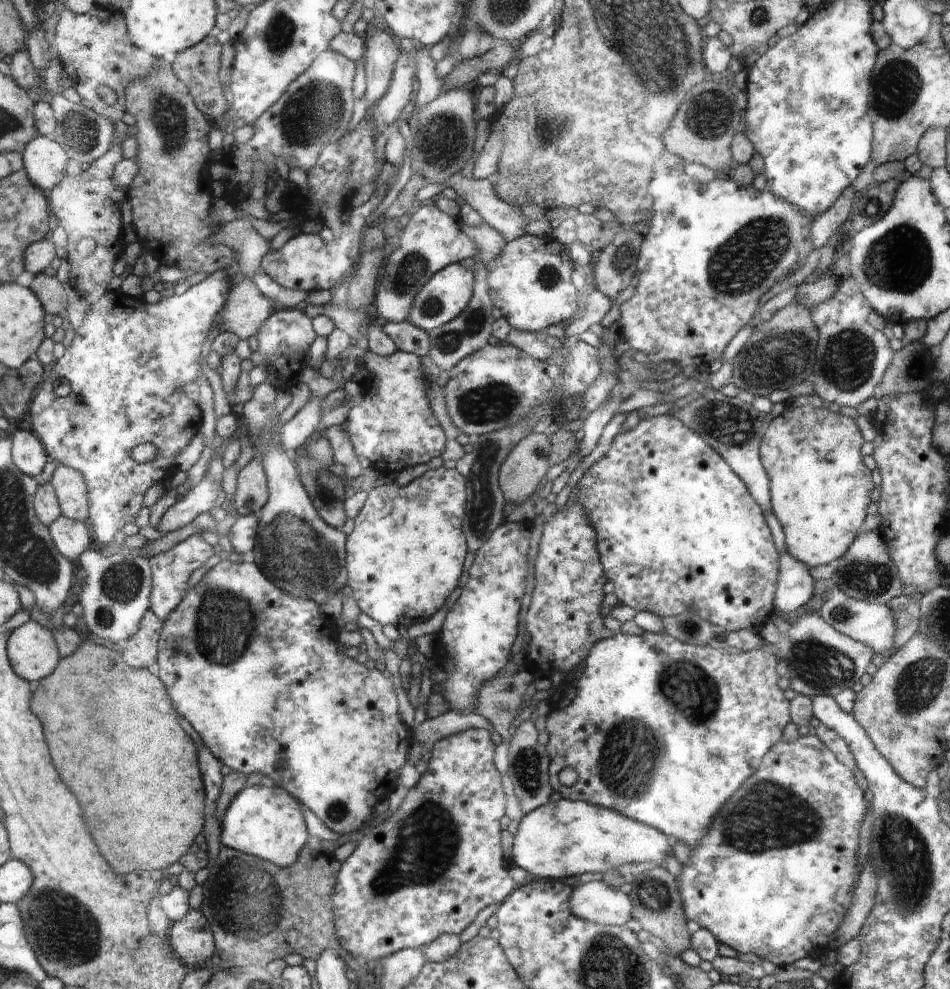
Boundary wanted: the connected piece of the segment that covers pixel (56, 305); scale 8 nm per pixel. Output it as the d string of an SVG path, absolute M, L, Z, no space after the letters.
M47 273L39 274L30 287L41 298L48 313L66 316L68 294L64 284L57 277L51 277Z

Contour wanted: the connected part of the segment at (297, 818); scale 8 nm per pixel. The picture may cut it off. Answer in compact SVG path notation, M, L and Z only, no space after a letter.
M267 781L247 786L231 804L223 820L223 843L239 851L272 861L281 867L290 867L299 858L308 834L301 802L294 800L287 790Z

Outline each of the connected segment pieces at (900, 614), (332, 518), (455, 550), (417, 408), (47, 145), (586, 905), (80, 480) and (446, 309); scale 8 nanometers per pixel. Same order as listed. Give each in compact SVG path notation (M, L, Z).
M900 596L900 600L896 600L896 604L890 604L892 608L892 616L896 616L895 619L895 634L892 646L884 652L878 653L874 662L876 668L880 668L883 664L889 661L889 658L895 654L895 652L903 647L909 638L912 638L916 631L919 630L920 611L918 608L918 602L910 596Z
M320 437L316 441L312 441L314 444L308 446L308 454L312 456L302 456L300 458L300 450L292 457L299 470L300 478L302 478L302 484L308 492L308 496L314 505L314 508L318 511L318 514L322 517L322 520L327 525L331 525L332 528L340 529L344 526L347 520L346 513L344 512L344 501L350 494L349 490L344 486L342 477L337 477L333 473L326 471L326 467L332 465L333 452L326 437Z
M445 467L425 470L424 475L412 480L405 486L397 485L394 479L390 478L389 481L379 484L367 494L363 508L354 519L354 530L352 530L346 542L347 571L349 572L348 586L352 589L350 595L356 600L361 612L364 612L370 618L374 618L376 622L380 622L382 625L397 627L426 622L431 616L440 616L440 612L444 612L444 608L448 608L448 600L452 600L452 591L460 588L460 580L464 580L464 573L471 563L466 538L464 538L461 529L462 519L466 514L466 502L468 502L466 479L458 472L458 469Z
M401 350L387 357L365 351L357 362L357 372L351 376L356 402L343 429L355 453L370 460L370 465L383 475L394 476L444 452L446 436L430 410L422 380L420 358Z
M46 135L37 136L23 155L25 168L32 180L45 191L53 191L66 178L66 172L69 172L71 156L68 151Z
M599 878L573 888L569 905L580 918L601 925L625 926L633 918L632 898Z
M57 464L52 482L60 497L63 514L74 520L88 522L91 518L91 496L83 472Z
M452 263L438 272L418 292L418 295L415 296L414 303L412 303L410 315L408 315L407 320L426 332L442 327L443 324L450 323L451 320L458 318L466 310L474 294L474 288L474 272L470 272L468 268L461 266L459 263Z

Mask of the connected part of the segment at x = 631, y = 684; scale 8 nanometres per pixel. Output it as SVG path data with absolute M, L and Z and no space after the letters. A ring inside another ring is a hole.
M645 631L643 635L627 635L617 632L611 637L605 637L600 644L596 643L596 648L591 649L592 656L584 660L580 676L576 678L574 686L566 690L560 702L551 705L546 716L544 741L550 759L550 786L554 792L560 792L562 799L584 801L612 809L625 817L657 828L674 841L684 842L691 849L695 849L701 843L700 840L709 834L713 826L712 822L715 822L715 817L728 798L734 795L740 786L743 786L746 778L759 770L764 756L776 743L784 740L784 732L792 728L792 700L788 700L788 692L785 692L784 684L780 684L780 680L784 680L784 676L780 676L780 655L776 650L766 652L761 646L749 651L725 646L700 647L680 642L666 632L649 633L648 631ZM563 768L573 768L578 773L578 779L572 786L567 787L559 782L558 773Z

